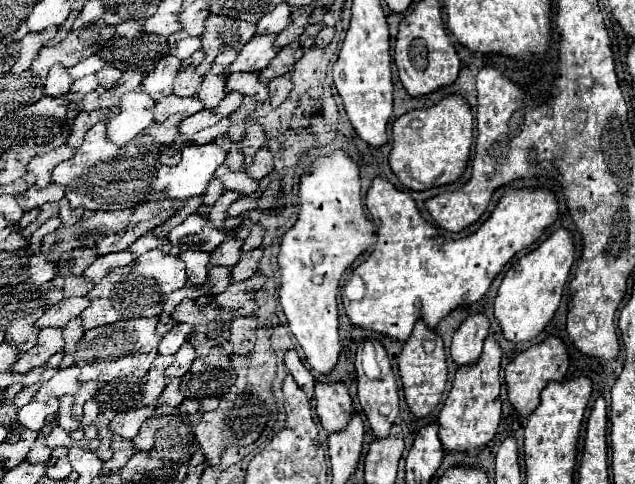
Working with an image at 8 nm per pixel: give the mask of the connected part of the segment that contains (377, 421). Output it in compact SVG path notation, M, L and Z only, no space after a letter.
M373 339L373 345L377 353L377 363L381 367L381 377L373 381L363 373L361 351L357 351L357 359L355 359L355 371L359 383L357 395L375 437L381 439L389 435L389 429L399 415L399 391L397 391L397 381L385 347L377 339Z

